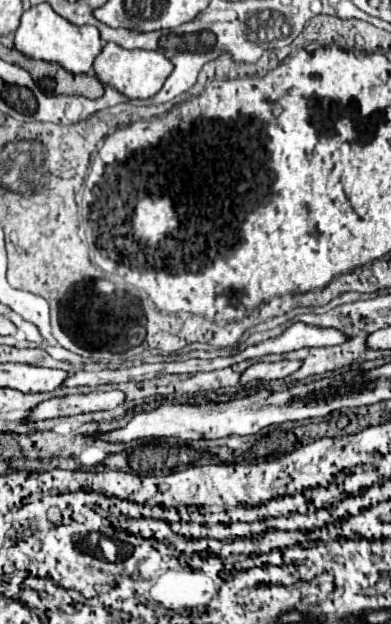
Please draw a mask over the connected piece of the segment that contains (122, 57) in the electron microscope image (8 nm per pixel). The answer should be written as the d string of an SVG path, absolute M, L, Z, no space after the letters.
M109 42L101 50L101 54L95 58L93 70L95 70L95 76L105 86L113 86L125 98L129 98L129 100L147 100L147 98L153 98L161 90L167 76L173 72L173 64L165 58L163 52L125 50L125 48L119 48L117 44Z

